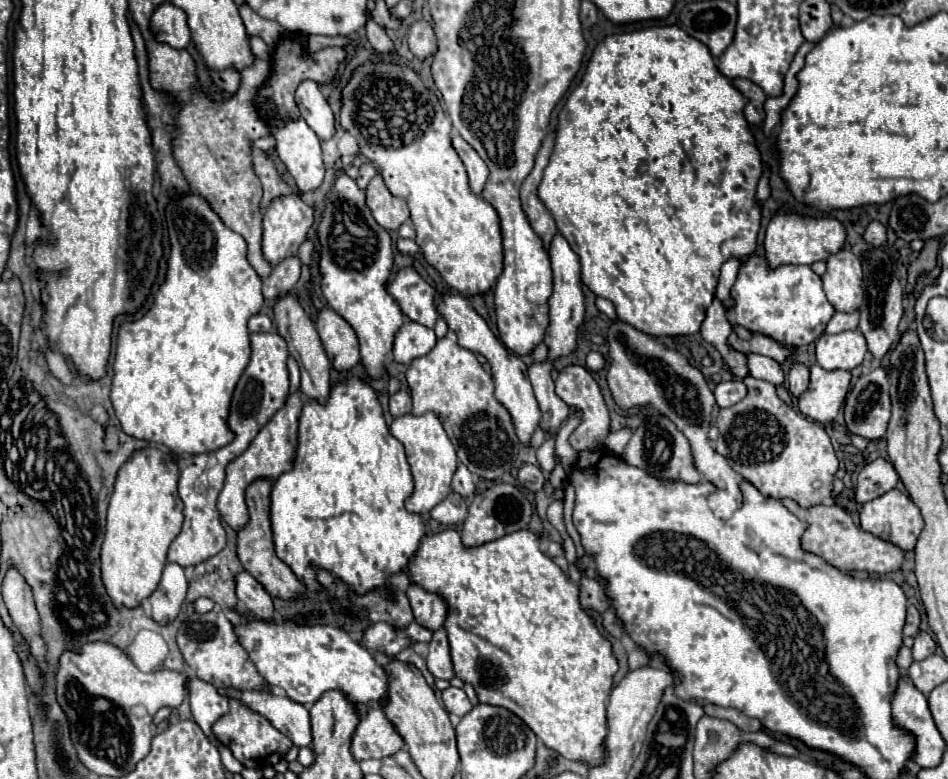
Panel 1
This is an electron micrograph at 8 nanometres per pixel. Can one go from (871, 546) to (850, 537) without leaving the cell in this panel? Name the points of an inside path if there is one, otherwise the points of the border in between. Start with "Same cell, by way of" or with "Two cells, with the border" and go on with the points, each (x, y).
Same cell, by way of (861, 549)

